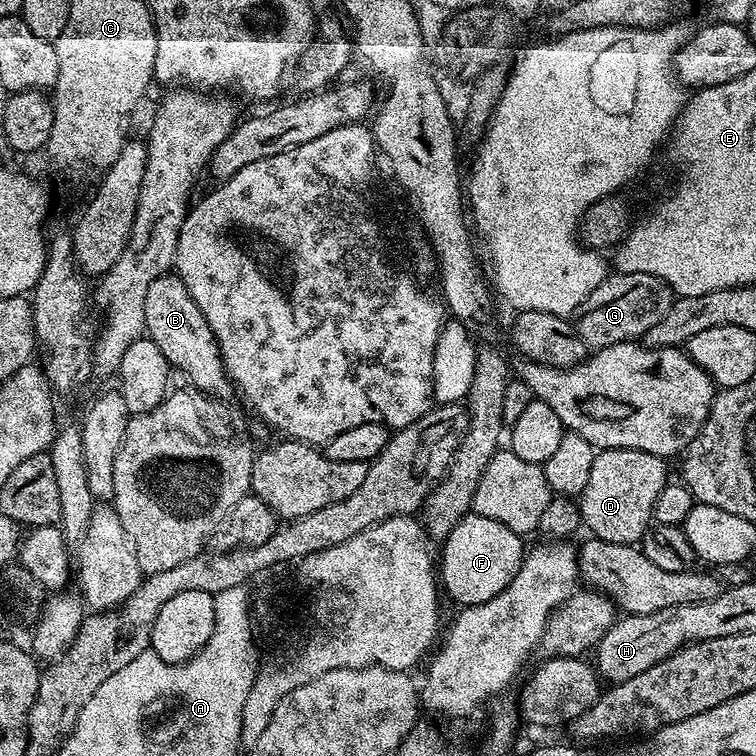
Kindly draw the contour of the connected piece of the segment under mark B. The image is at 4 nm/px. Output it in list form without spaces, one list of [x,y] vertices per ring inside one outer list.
[[[167,272],[150,284],[146,290],[143,316],[147,337],[155,342],[173,369],[184,372],[194,384],[192,386],[204,395],[222,400],[228,398],[234,386],[225,370],[216,338],[201,308],[194,302],[179,276]]]

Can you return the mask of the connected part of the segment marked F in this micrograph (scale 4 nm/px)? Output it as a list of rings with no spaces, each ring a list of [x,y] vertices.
[[[475,514],[463,516],[450,530],[450,534],[442,541],[440,556],[438,552],[438,580],[448,591],[450,599],[456,606],[481,604],[490,602],[518,574],[520,564],[526,555],[526,547],[521,533],[510,530],[510,526],[502,526],[502,522],[494,522],[494,518],[482,518]]]

